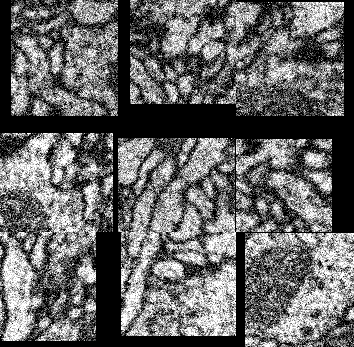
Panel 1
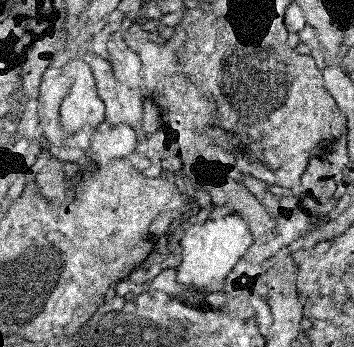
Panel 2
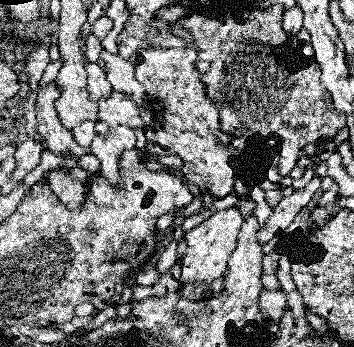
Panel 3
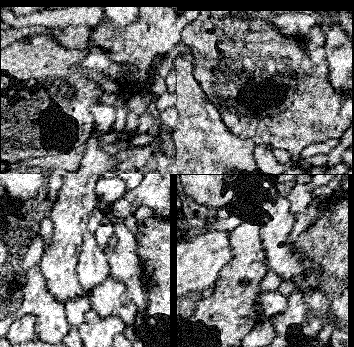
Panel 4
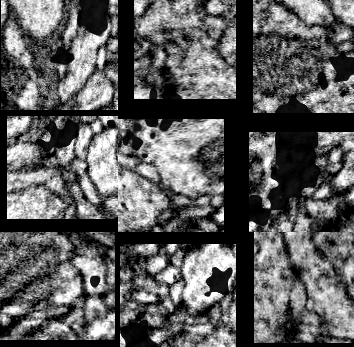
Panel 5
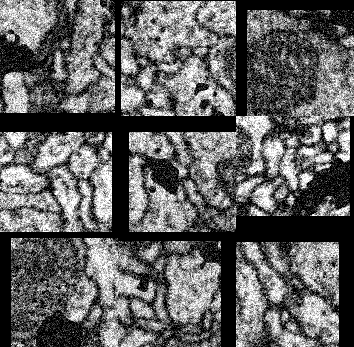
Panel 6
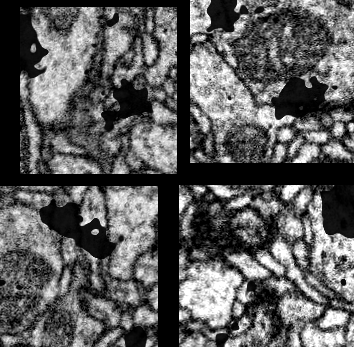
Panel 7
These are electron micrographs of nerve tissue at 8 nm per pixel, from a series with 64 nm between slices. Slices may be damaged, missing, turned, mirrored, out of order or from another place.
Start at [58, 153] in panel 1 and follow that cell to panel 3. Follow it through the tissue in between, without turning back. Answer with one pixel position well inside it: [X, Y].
[291, 23]

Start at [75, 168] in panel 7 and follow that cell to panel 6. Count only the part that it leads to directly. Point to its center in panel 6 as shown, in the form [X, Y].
[15, 179]

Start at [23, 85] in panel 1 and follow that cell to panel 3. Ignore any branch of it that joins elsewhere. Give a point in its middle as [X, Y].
[120, 109]

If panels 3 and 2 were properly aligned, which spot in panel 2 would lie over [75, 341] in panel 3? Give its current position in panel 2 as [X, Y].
[74, 341]

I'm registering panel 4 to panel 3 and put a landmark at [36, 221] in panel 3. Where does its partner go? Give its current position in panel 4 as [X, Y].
[28, 61]

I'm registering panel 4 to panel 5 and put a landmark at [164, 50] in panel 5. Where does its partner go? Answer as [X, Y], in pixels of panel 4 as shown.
[142, 238]

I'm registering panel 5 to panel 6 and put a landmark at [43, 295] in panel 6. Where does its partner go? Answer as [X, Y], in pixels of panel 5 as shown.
[27, 275]

